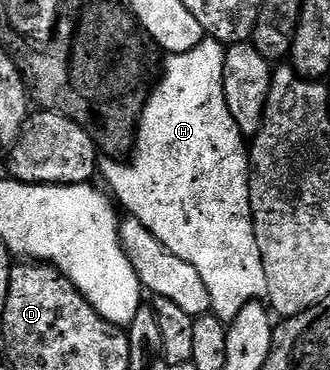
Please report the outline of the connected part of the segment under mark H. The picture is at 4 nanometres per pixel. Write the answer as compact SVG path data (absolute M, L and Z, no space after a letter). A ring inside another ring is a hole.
M205 39L198 43L198 47L194 47L185 53L173 53L163 62L162 76L155 82L152 94L149 95L148 102L144 104L144 110L138 122L136 144L130 157L132 165L124 165L128 163L108 163L105 169L103 166L102 177L104 173L105 179L108 180L109 186L107 185L107 188L110 190L111 196L115 198L119 208L127 216L138 219L138 223L142 223L142 227L146 227L146 231L150 231L150 235L154 235L154 239L158 239L158 243L162 243L174 255L178 255L178 259L186 259L186 263L190 263L197 269L198 275L202 275L202 283L206 283L206 291L210 291L211 312L221 321L231 323L238 315L238 311L242 311L242 307L246 307L252 301L267 298L268 284L266 283L266 271L262 263L262 255L258 251L258 239L254 231L254 223L252 222L250 175L248 174L250 149L246 144L244 134L238 127L238 123L234 123L234 115L230 115L230 107L226 107L226 91L224 90L225 52L226 47L221 41Z

